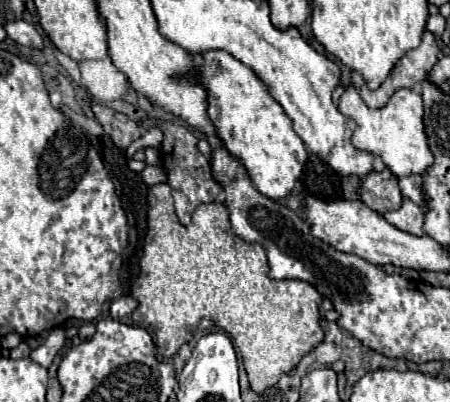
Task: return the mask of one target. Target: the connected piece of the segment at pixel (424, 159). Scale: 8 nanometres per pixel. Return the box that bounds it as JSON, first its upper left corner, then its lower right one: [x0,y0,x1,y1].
[339,84,433,176]

